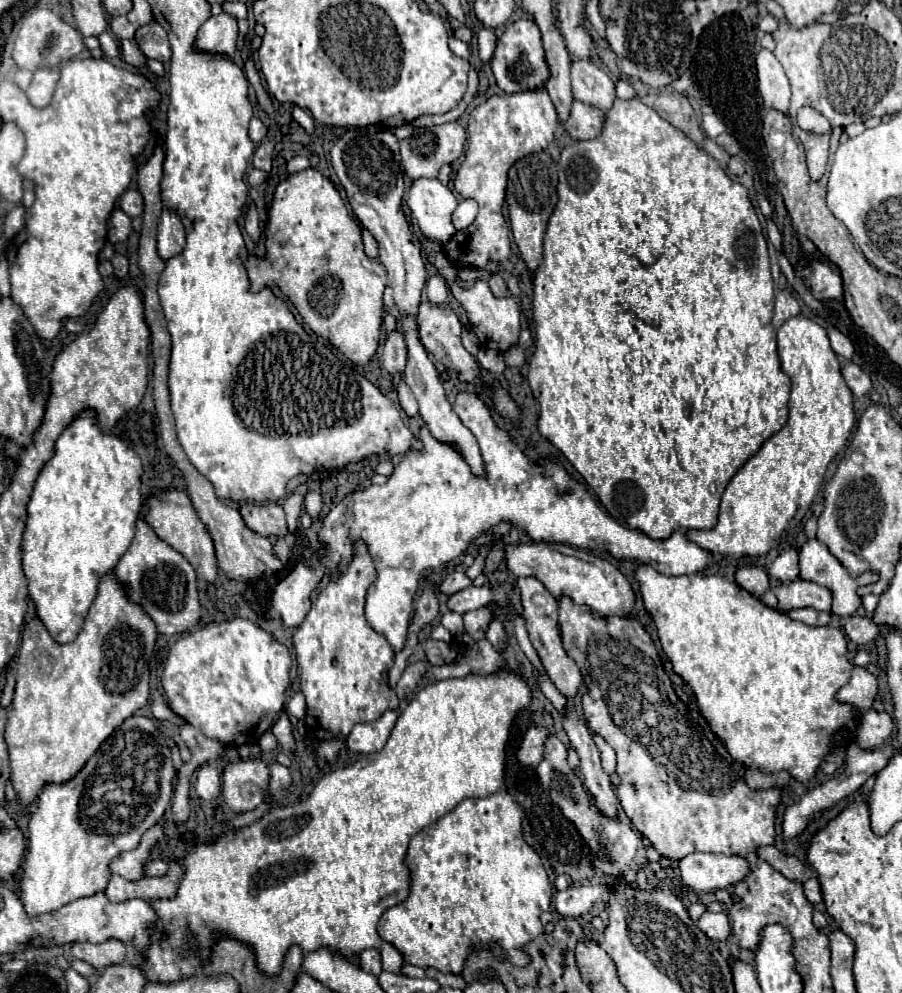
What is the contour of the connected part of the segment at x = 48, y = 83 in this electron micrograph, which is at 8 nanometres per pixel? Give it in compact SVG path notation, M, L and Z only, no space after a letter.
M38 69L34 73L34 81L32 85L26 89L28 99L32 101L34 107L46 107L52 101L56 83L60 79L60 71L58 69Z

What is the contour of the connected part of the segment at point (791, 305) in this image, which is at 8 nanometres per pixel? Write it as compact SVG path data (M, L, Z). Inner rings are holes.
M778 289L776 293L776 305L774 305L774 317L772 317L772 325L780 327L786 319L794 317L800 313L800 305L794 297L794 293L790 289Z

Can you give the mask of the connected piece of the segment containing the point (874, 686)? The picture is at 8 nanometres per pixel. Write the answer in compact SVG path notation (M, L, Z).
M854 667L852 679L838 691L838 699L852 703L860 713L872 707L872 699L878 693L878 679L866 667Z

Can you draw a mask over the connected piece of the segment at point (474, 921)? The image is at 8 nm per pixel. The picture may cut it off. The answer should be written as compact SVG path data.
M496 791L484 799L464 799L448 815L438 819L426 835L420 831L412 837L404 863L410 871L410 893L402 903L384 911L378 921L378 933L402 953L408 965L460 975L472 943L500 947L504 959L516 963L516 967L528 963L524 947L536 935L544 933L538 917L550 909L552 885L540 857L522 839L522 809L506 791Z

